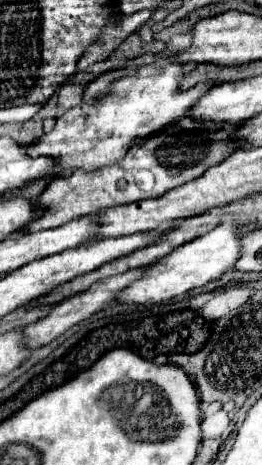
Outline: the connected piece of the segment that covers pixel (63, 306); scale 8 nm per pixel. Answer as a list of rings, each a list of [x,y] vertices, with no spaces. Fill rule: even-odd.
[[[135,268],[135,270],[123,272],[123,274],[117,274],[117,276],[99,280],[99,282],[93,282],[85,292],[79,292],[79,294],[75,294],[75,296],[71,296],[71,298],[59,302],[59,304],[55,304],[45,318],[39,318],[39,322],[33,322],[33,324],[29,324],[29,326],[23,328],[25,346],[29,346],[29,348],[41,348],[41,346],[49,344],[51,340],[55,340],[57,336],[61,336],[61,334],[63,334],[65,330],[69,330],[71,326],[79,324],[81,320],[85,320],[85,318],[89,318],[91,314],[95,314],[97,310],[101,310],[105,304],[115,302],[117,292],[123,290],[127,284],[131,284],[135,278],[139,278],[143,272],[145,272],[145,268]]]

